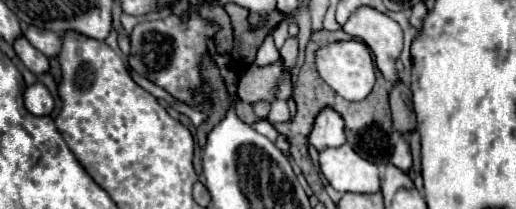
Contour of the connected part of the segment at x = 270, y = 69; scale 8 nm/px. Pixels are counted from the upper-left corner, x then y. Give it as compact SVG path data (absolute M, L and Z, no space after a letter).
M284 63L264 67L248 65L238 79L238 97L250 105L258 101L288 101L292 97L292 73L284 73Z

